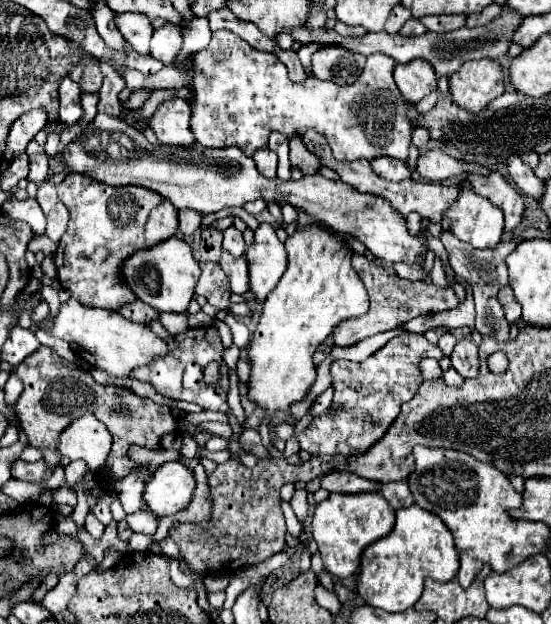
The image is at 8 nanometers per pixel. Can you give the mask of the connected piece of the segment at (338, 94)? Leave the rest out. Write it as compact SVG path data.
M217 30L213 32L211 42L193 56L193 88L197 98L191 112L191 130L197 136L197 142L205 148L237 146L247 156L253 156L257 150L267 148L271 132L281 132L287 138L293 138L301 136L305 130L315 130L325 136L335 160L339 162L353 162L361 158L373 160L377 156L407 160L411 144L411 122L407 118L409 104L393 80L395 64L397 62L391 56L371 54L361 76L353 84L339 86L333 82L317 80L315 76L309 76L297 84L289 80L285 64L275 54L255 50L247 40L229 30Z

